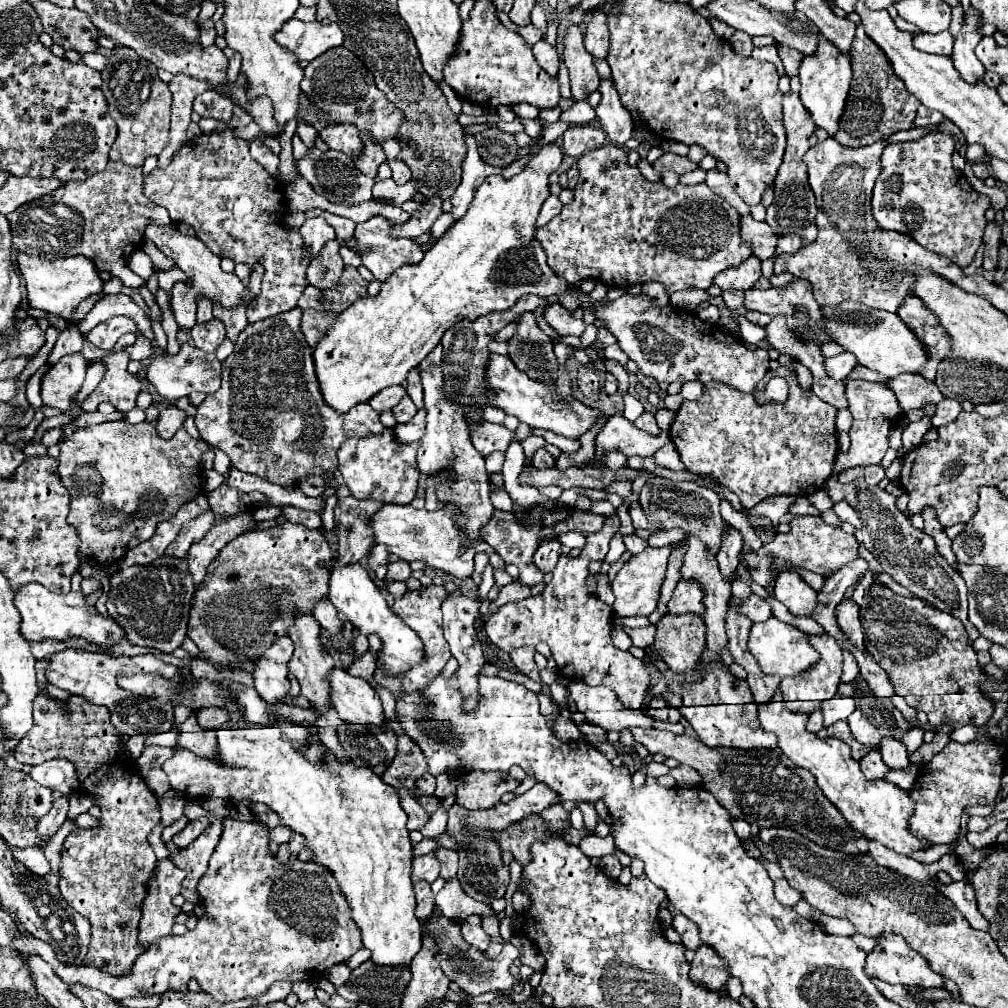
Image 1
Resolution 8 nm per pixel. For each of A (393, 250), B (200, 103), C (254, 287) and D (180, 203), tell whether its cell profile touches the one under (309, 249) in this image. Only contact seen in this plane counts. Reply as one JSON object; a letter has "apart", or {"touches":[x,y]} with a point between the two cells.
{"A":"apart","B":"apart","C":"apart","D":{"touches":[301,246]}}

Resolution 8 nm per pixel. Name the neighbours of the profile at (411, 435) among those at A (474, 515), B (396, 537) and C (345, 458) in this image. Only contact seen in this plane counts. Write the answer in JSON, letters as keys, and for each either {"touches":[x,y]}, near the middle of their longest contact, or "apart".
{"A":{"touches":[425,424]},"B":"apart","C":{"touches":[399,441]}}

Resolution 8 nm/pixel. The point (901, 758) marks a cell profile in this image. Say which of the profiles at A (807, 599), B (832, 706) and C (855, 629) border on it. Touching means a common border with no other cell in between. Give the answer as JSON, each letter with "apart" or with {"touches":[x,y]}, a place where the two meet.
{"A":"apart","B":"apart","C":"apart"}

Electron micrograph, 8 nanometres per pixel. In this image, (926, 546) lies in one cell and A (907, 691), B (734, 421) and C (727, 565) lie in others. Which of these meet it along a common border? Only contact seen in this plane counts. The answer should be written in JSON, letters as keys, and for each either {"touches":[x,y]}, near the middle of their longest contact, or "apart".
{"A":{"touches":[958,619]},"B":{"touches":[828,480]},"C":"apart"}

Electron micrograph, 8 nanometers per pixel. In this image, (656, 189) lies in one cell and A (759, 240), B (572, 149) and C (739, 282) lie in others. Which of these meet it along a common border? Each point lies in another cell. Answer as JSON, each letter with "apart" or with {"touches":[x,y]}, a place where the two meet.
{"A":{"touches":[743,237]},"B":{"touches":[592,149]},"C":{"touches":[731,267]}}

